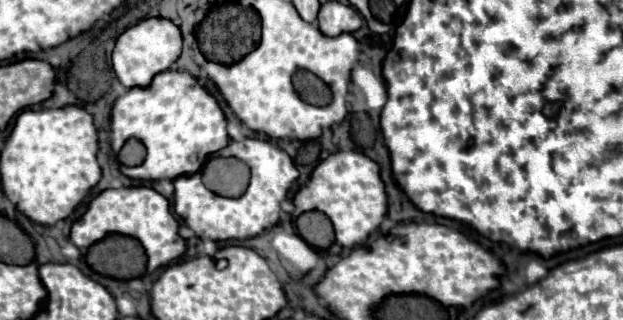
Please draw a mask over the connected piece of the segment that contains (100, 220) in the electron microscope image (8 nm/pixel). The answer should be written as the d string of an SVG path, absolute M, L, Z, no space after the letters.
M148 186L104 190L102 194L98 194L88 204L86 212L72 224L70 240L72 244L76 244L76 248L82 250L82 248L90 248L90 244L102 240L106 234L114 234L114 232L124 236L134 236L136 240L140 240L140 244L146 248L146 256L148 256L146 268L150 268L150 272L180 258L186 250L184 238L178 236L178 222L170 214L168 200Z

